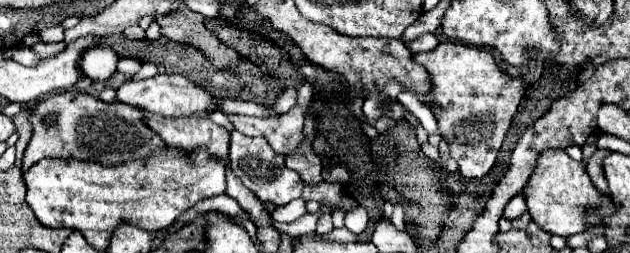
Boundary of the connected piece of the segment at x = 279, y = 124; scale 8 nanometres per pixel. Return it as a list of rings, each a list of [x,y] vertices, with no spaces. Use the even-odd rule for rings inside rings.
[[[292,107],[286,115],[260,119],[260,117],[246,117],[246,115],[228,115],[236,131],[248,137],[264,137],[270,147],[288,157],[292,155],[302,139],[304,139],[304,113],[306,107]]]

